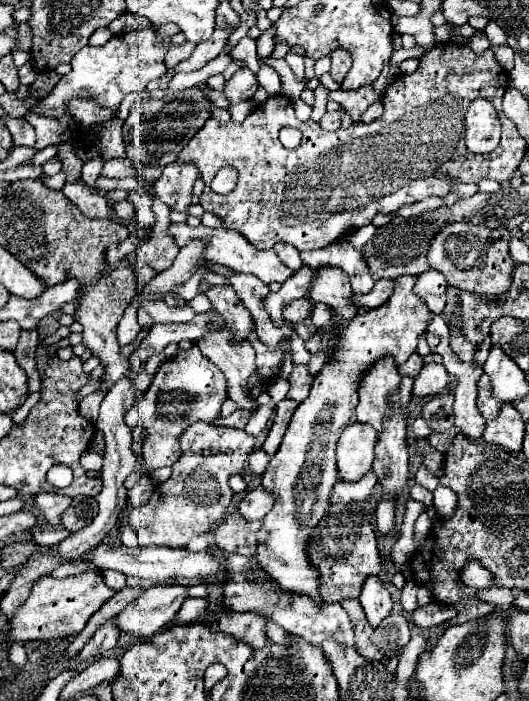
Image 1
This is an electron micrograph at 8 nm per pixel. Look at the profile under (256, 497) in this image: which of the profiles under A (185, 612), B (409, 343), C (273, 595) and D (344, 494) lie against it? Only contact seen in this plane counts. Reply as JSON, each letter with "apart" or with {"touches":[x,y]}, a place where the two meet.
{"A":"apart","B":{"touches":[270,496]},"C":"apart","D":"apart"}

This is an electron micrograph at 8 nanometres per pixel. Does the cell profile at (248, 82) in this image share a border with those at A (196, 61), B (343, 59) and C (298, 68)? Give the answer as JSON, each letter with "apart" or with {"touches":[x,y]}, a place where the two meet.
{"A":"apart","B":"apart","C":"apart"}

